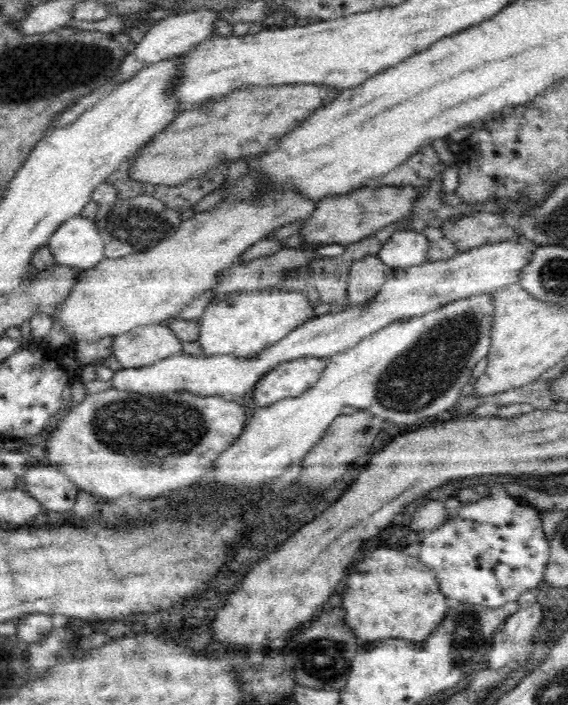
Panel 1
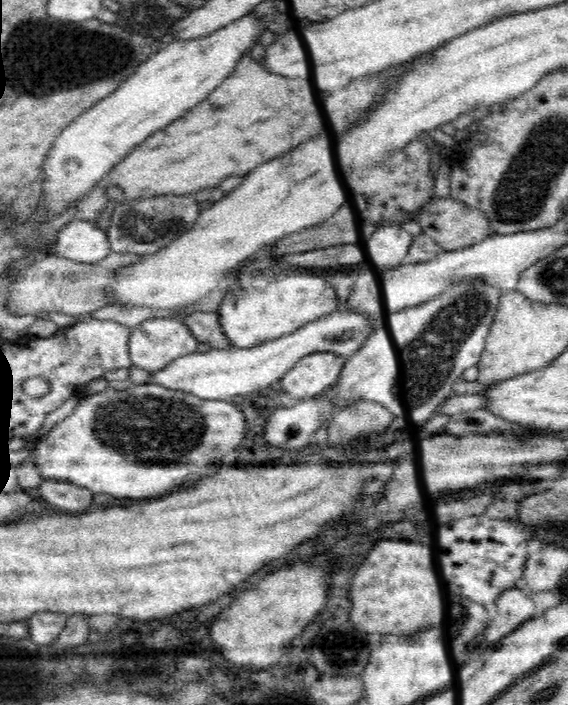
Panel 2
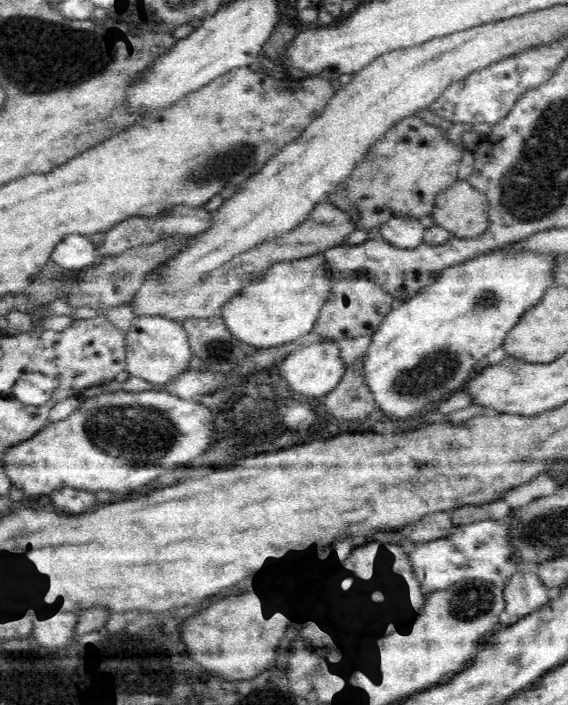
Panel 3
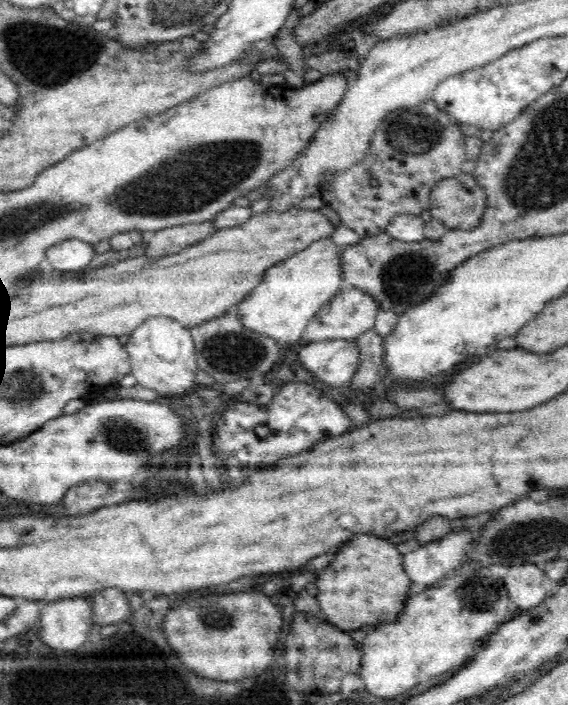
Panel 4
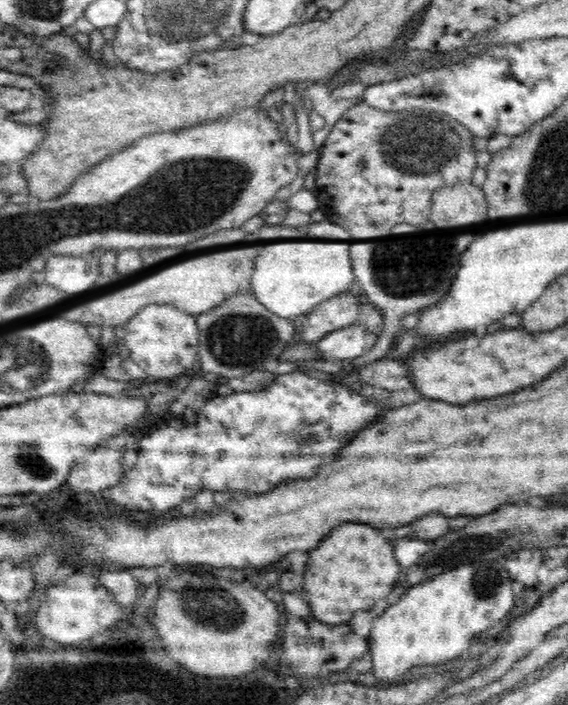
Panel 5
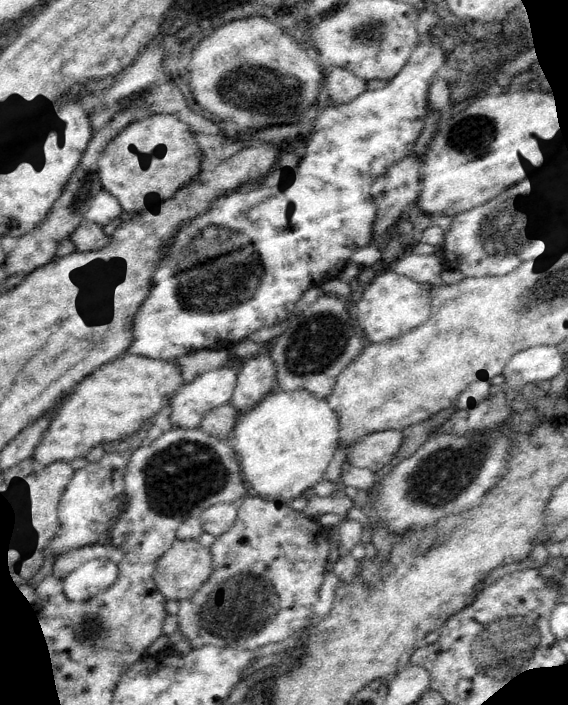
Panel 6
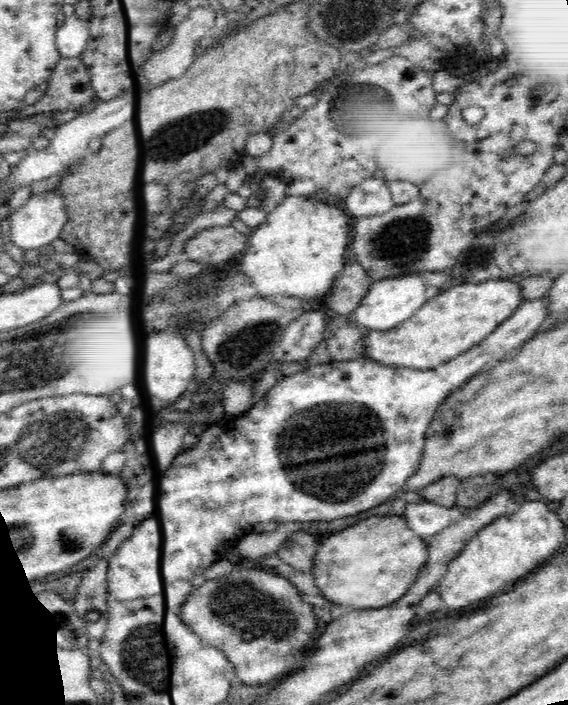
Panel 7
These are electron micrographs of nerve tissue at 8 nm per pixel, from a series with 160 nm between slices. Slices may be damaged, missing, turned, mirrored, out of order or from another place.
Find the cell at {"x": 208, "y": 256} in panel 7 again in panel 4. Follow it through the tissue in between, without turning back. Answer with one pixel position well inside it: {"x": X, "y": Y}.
{"x": 170, "y": 241}

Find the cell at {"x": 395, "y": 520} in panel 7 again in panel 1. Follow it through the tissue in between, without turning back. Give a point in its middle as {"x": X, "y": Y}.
{"x": 393, "y": 595}

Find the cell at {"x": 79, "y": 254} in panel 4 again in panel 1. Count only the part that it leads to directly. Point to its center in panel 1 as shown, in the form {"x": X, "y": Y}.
{"x": 77, "y": 243}

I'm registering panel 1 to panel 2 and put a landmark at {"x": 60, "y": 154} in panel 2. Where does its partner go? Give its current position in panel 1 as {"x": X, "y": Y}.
{"x": 51, "y": 156}

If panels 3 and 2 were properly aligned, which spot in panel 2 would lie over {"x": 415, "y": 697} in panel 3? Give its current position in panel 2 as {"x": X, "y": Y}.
{"x": 432, "y": 693}

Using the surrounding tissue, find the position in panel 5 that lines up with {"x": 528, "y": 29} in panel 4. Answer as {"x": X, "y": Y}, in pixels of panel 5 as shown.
{"x": 530, "y": 36}

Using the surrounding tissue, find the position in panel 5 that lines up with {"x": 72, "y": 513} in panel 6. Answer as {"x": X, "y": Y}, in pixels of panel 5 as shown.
{"x": 536, "y": 262}

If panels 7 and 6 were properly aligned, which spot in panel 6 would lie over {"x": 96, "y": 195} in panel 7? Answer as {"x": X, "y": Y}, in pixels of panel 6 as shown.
{"x": 515, "y": 472}

